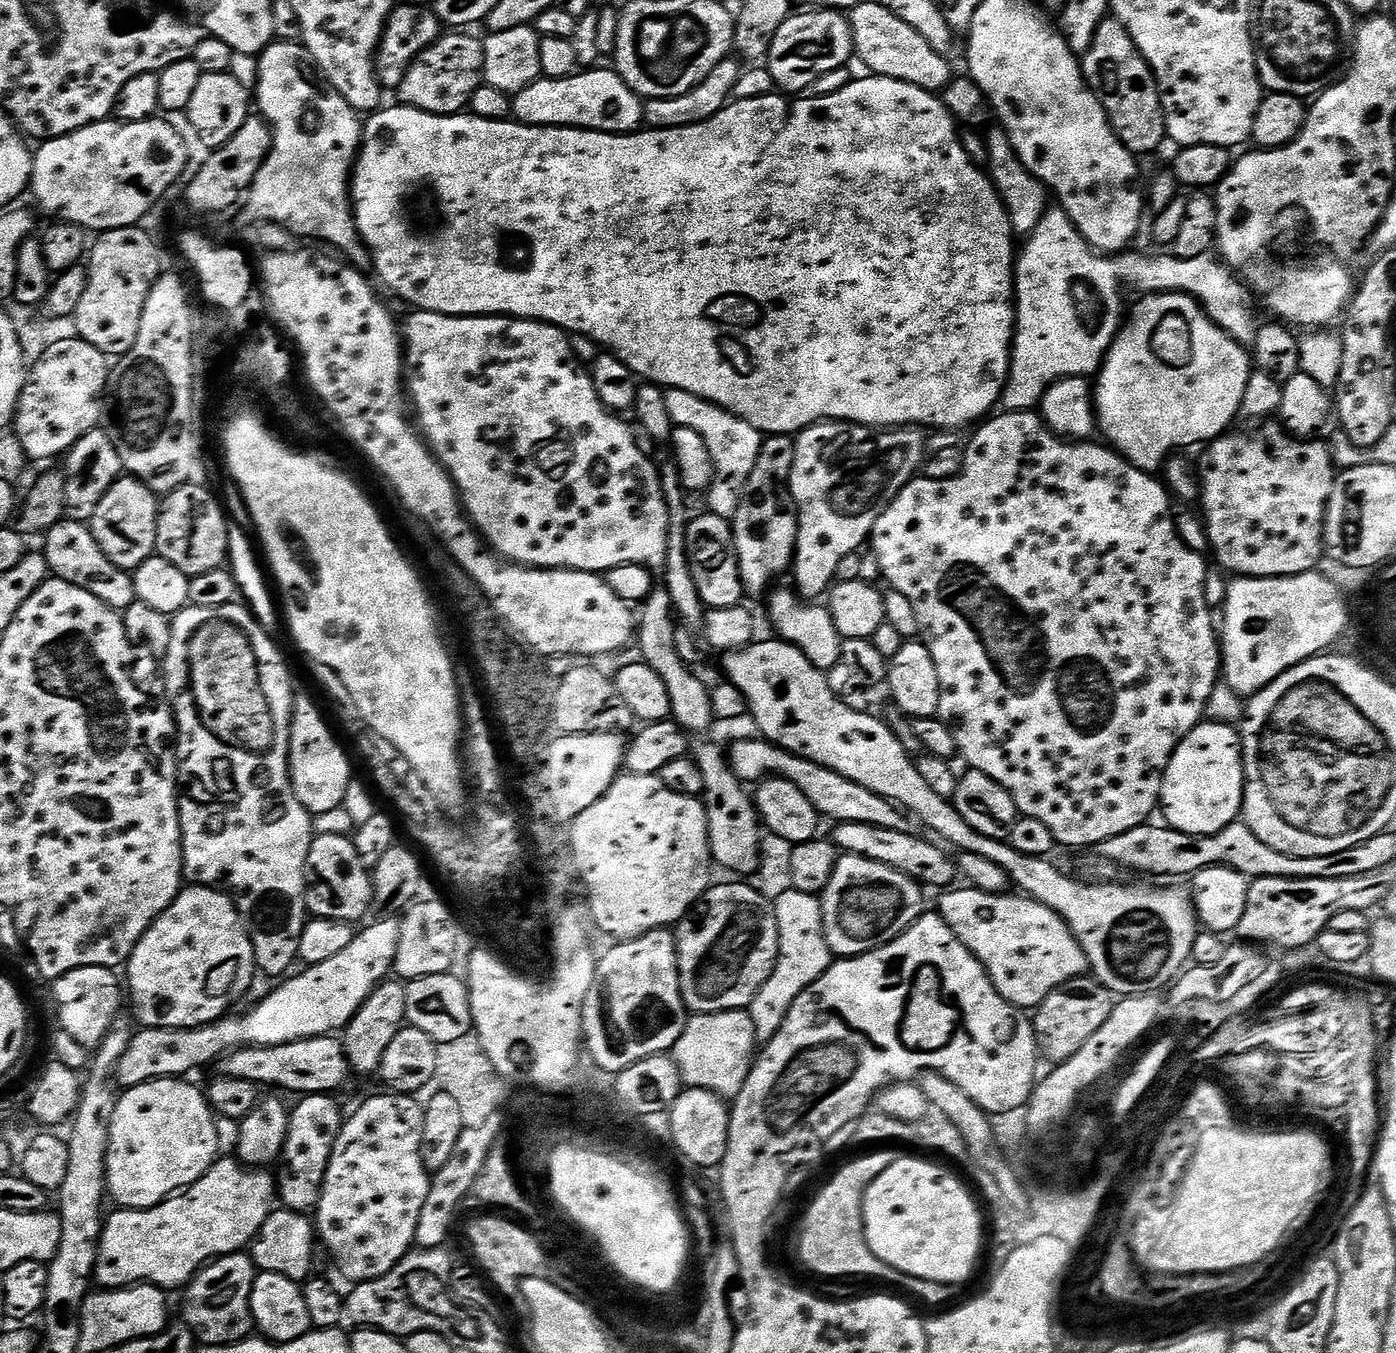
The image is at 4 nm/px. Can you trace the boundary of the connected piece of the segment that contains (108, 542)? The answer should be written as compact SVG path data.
M121 478L110 486L106 498L98 502L98 510L94 510L90 527L98 546L114 562L114 566L125 570L135 570L142 562L146 562L156 550L156 513L158 496L135 478Z

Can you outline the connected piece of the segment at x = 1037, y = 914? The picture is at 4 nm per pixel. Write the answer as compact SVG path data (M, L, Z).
M971 886L943 893L938 915L978 958L993 986L1014 1007L1035 1009L1056 988L1089 971L1088 959L1070 926L1054 910L1023 894L990 894Z

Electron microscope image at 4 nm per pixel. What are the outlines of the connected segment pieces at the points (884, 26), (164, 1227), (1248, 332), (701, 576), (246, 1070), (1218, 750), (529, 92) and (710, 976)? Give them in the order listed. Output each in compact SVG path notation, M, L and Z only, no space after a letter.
M862 2L851 9L850 19L852 47L858 60L860 56L861 62L868 67L869 73L901 80L933 94L943 93L945 86L954 79L954 72L948 65L949 57L934 50L934 46L930 46L930 42L926 42L926 38L922 38L914 26L906 26L906 22L892 13L887 3Z
M235 1158L217 1159L213 1164L212 1169L203 1176L198 1182L194 1182L192 1187L179 1193L173 1194L164 1200L158 1206L153 1208L134 1208L131 1210L116 1210L116 1213L109 1215L104 1222L104 1230L100 1234L100 1252L96 1255L96 1274L94 1277L95 1283L101 1289L107 1290L110 1288L131 1288L134 1284L155 1284L157 1288L171 1290L171 1288L183 1289L196 1276L197 1272L206 1264L212 1263L214 1260L220 1259L222 1256L229 1256L235 1252L243 1252L255 1240L258 1230L262 1230L262 1226L266 1222L266 1218L274 1210L274 1205L278 1200L278 1184L274 1176L268 1170L261 1170L256 1166L249 1166L240 1163Z
M1060 206L1049 207L1023 244L1024 253L1021 256L1019 253L1014 264L1016 334L1012 337L1012 368L1002 397L1003 407L1009 412L1033 411L1043 401L1049 386L1059 380L1075 376L1092 378L1099 373L1108 347L1122 324L1120 291L1124 284L1133 284L1140 294L1185 292L1239 344L1253 343L1249 289L1212 252L1185 260L1171 254L1139 256L1133 250L1104 255L1084 239Z
M705 511L703 515L693 515L688 522L688 565L694 574L694 586L698 586L698 594L705 609L729 608L740 604L746 596L740 577L740 563L736 557L736 543L732 537L732 525L713 512Z
M332 1034L269 1048L238 1048L220 1057L219 1068L219 1075L225 1080L254 1082L265 1089L268 1087L268 1090L285 1088L288 1092L298 1092L304 1096L336 1094L350 1077L343 1043Z
M1197 724L1170 758L1164 772L1159 807L1162 812L1164 808L1167 827L1191 836L1218 834L1218 830L1237 823L1244 807L1241 733L1231 724Z
M611 67L580 70L566 78L541 78L515 93L513 117L535 128L585 128L591 132L627 134L644 124L645 101Z
M736 882L740 884L719 884L713 883L700 896L692 911L680 921L675 929L676 953L678 954L678 970L680 971L680 989L684 995L684 1007L692 1014L707 1014L709 1012L734 1012L749 1007L752 999L762 990L763 984L770 978L775 970L776 960L779 958L779 928L776 921L773 901L764 897L756 888L751 888L748 882Z

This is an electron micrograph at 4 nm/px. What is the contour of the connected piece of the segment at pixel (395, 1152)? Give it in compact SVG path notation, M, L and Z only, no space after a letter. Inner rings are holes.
M384 1094L388 1096L372 1096L352 1117L350 1115L343 1121L340 1133L337 1135L336 1144L333 1145L333 1152L330 1154L329 1165L326 1166L325 1178L321 1184L320 1200L314 1209L314 1227L319 1239L328 1247L336 1268L352 1280L353 1285L361 1284L364 1280L373 1280L379 1276L385 1276L403 1256L409 1255L413 1247L416 1231L418 1230L418 1214L422 1210L422 1202L428 1193L430 1173L424 1169L420 1147L422 1146L422 1126L424 1125L424 1104L412 1094Z

